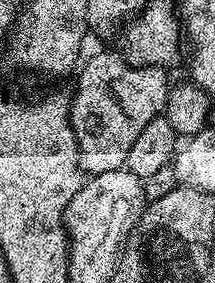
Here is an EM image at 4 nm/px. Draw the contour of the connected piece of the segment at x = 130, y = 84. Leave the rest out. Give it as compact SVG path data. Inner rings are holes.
M102 51L77 72L78 84L72 90L70 124L78 142L83 172L99 175L125 168L128 149L144 130L144 125L166 110L171 84L165 83L166 71L160 67L135 67L121 54Z

